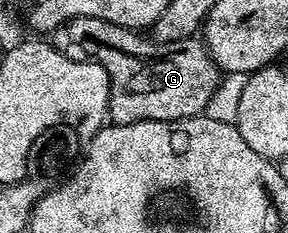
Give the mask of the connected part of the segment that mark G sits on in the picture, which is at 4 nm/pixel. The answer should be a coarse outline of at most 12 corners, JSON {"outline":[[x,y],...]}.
{"outline":[[91,16],[51,45],[109,77],[108,121],[204,111],[223,74],[200,37]]}

